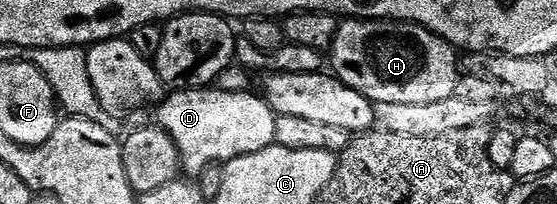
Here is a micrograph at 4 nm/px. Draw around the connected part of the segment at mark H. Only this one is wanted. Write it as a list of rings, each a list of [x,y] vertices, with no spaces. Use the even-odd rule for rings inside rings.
[[[381,18],[340,21],[329,51],[329,66],[335,77],[349,84],[349,88],[361,92],[361,96],[371,102],[381,104],[434,104],[437,100],[449,100],[449,96],[455,94],[455,85],[461,76],[457,50],[451,43],[416,22],[393,22]]]

